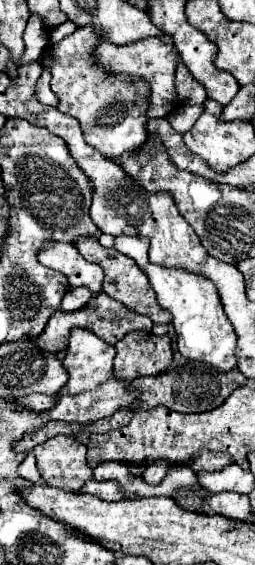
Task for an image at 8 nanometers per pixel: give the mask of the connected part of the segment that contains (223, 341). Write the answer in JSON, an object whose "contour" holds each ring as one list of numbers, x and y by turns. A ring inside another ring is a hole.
{"contour":[[116,236,114,250,132,258,140,270,148,276,158,304,172,314,172,324,178,334,178,350,186,360,208,362,218,370,232,370,236,362,236,332,228,322,224,308,220,306,218,290,212,280,204,278,202,274,192,274,188,270,172,270,164,266,156,266,148,260,148,238,140,236]]}

